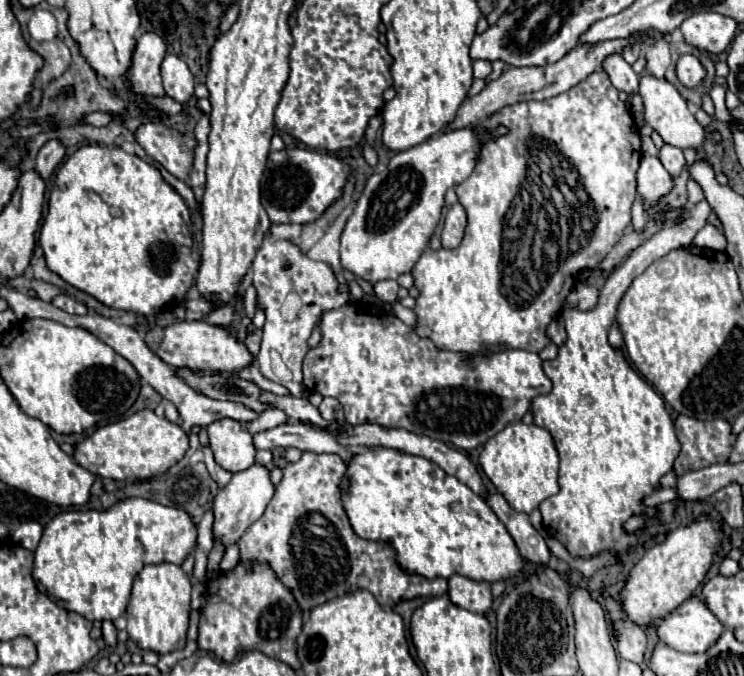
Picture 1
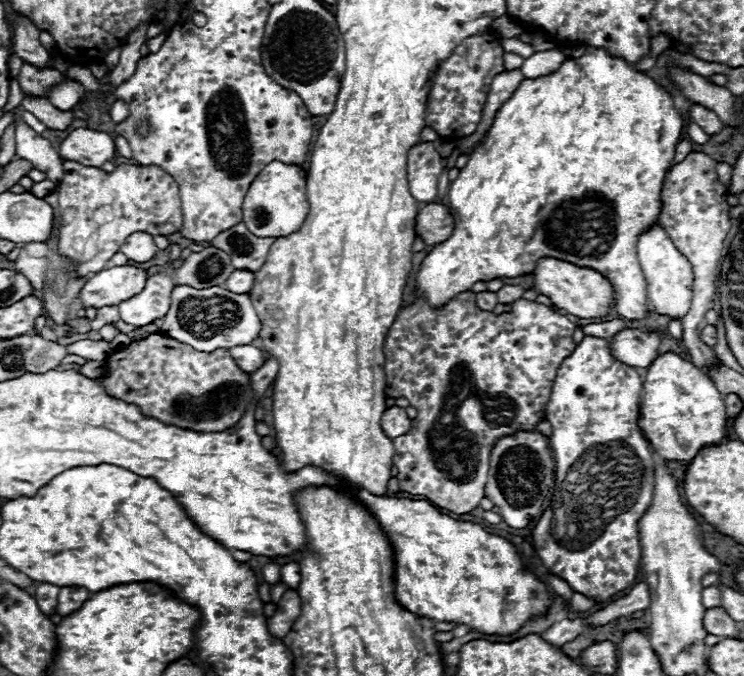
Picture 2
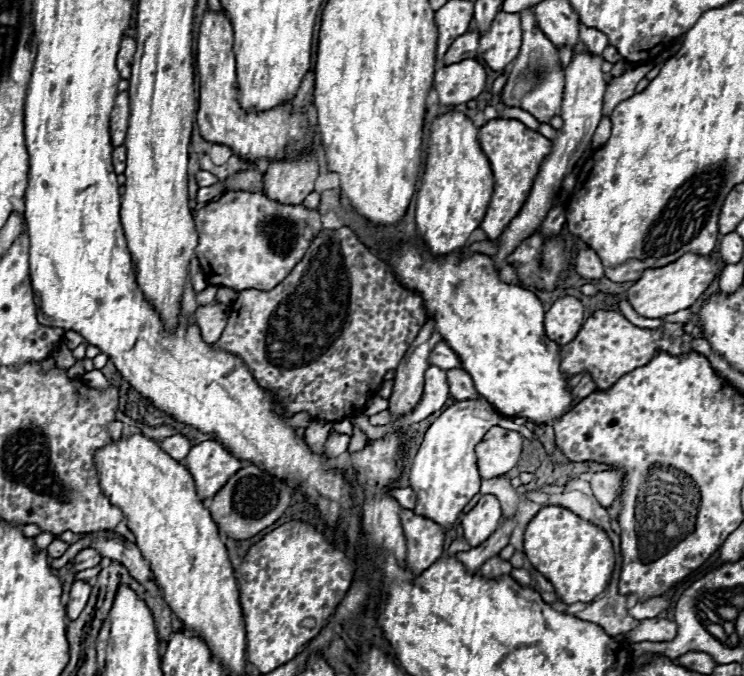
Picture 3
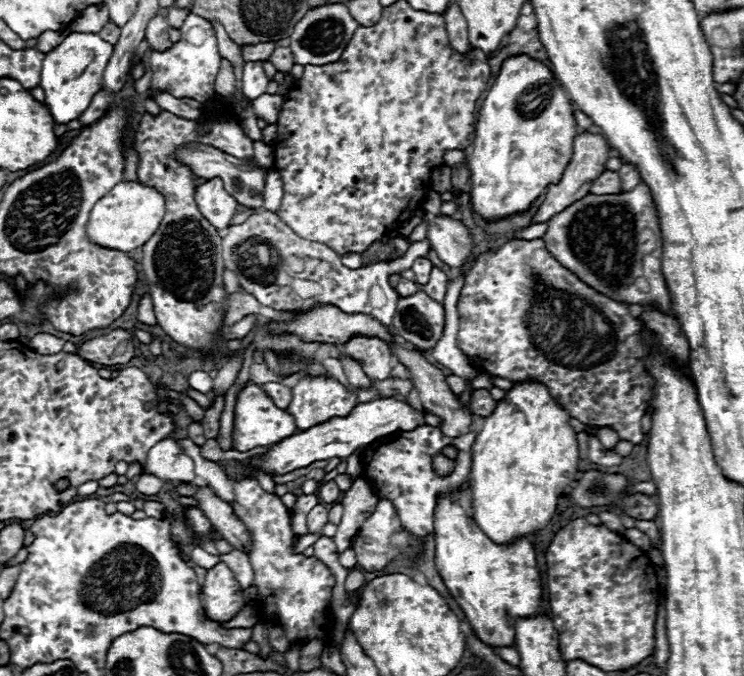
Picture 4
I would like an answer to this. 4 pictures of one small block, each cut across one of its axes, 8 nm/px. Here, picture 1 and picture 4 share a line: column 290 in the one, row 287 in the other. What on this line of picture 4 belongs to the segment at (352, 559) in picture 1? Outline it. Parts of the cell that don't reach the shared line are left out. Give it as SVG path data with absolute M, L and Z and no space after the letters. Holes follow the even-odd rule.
M542 238L510 240L494 250L478 254L470 264L466 284L460 292L458 314L458 346L488 374L512 382L540 382L548 388L552 398L582 424L610 426L622 440L630 440L632 444L640 444L646 438L640 430L640 420L652 398L652 378L644 368L648 350L638 340L638 320L630 316L628 304L598 294L574 272L564 268L548 252Z

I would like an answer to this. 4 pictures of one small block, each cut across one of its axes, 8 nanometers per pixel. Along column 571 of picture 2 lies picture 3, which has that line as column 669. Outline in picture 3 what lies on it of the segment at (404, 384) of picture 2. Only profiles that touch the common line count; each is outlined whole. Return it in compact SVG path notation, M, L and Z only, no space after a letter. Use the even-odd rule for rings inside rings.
M598 310L594 312L580 328L576 338L562 346L562 372L572 378L580 372L588 372L596 384L596 390L608 390L608 386L614 386L628 370L636 370L636 366L648 364L656 354L668 352L674 356L684 356L694 352L692 340L698 336L680 332L678 326L684 326L682 322L664 322L662 328L650 330L650 328L638 328L630 324L622 312L616 310Z

